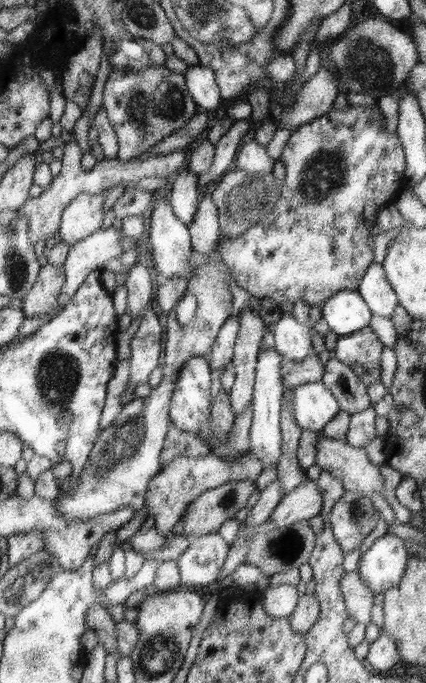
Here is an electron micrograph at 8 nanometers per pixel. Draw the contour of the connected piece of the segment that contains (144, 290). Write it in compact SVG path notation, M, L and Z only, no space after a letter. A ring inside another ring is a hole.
M136 261L129 270L128 277L125 281L128 288L127 312L130 318L139 318L145 312L148 306L150 296L152 296L152 278L150 270L146 266Z

